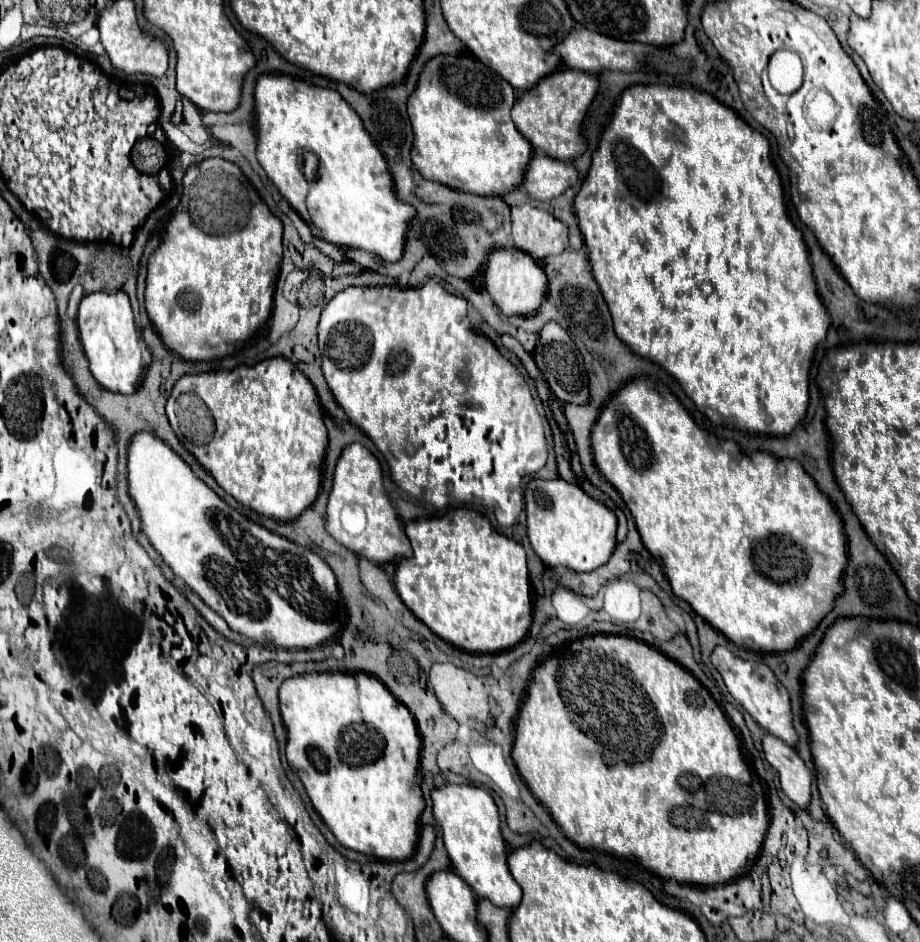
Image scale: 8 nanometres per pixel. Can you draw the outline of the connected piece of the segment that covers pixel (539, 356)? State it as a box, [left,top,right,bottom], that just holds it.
[533,323,591,405]

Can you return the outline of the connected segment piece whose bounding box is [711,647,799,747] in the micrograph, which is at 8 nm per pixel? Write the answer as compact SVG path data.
M715 647L713 655L711 655L711 661L719 669L719 673L723 675L723 681L725 681L729 693L733 695L733 699L737 703L741 703L759 725L767 733L771 733L773 737L777 737L783 743L787 743L789 747L797 747L799 735L797 735L797 731L793 727L791 699L789 699L787 689L775 679L773 671L767 665L763 665L763 663L753 663L753 661L739 659L727 647Z

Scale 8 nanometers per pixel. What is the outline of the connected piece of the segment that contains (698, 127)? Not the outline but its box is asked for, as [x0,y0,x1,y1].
[575,85,831,437]

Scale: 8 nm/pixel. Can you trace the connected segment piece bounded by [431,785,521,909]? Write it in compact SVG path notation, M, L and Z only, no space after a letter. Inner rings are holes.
M443 785L431 791L433 813L443 831L443 841L453 859L455 873L475 891L497 907L515 909L521 903L521 887L507 867L507 845L501 835L499 811L489 791L473 785Z

